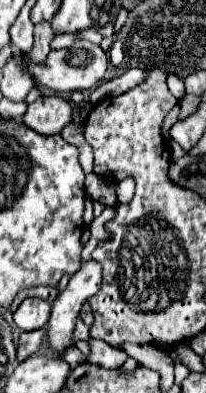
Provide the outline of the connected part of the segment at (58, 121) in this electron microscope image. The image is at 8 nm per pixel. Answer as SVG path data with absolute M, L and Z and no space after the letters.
M56 94L42 96L36 102L32 102L24 114L24 124L44 136L60 134L64 126L72 122L74 106Z

